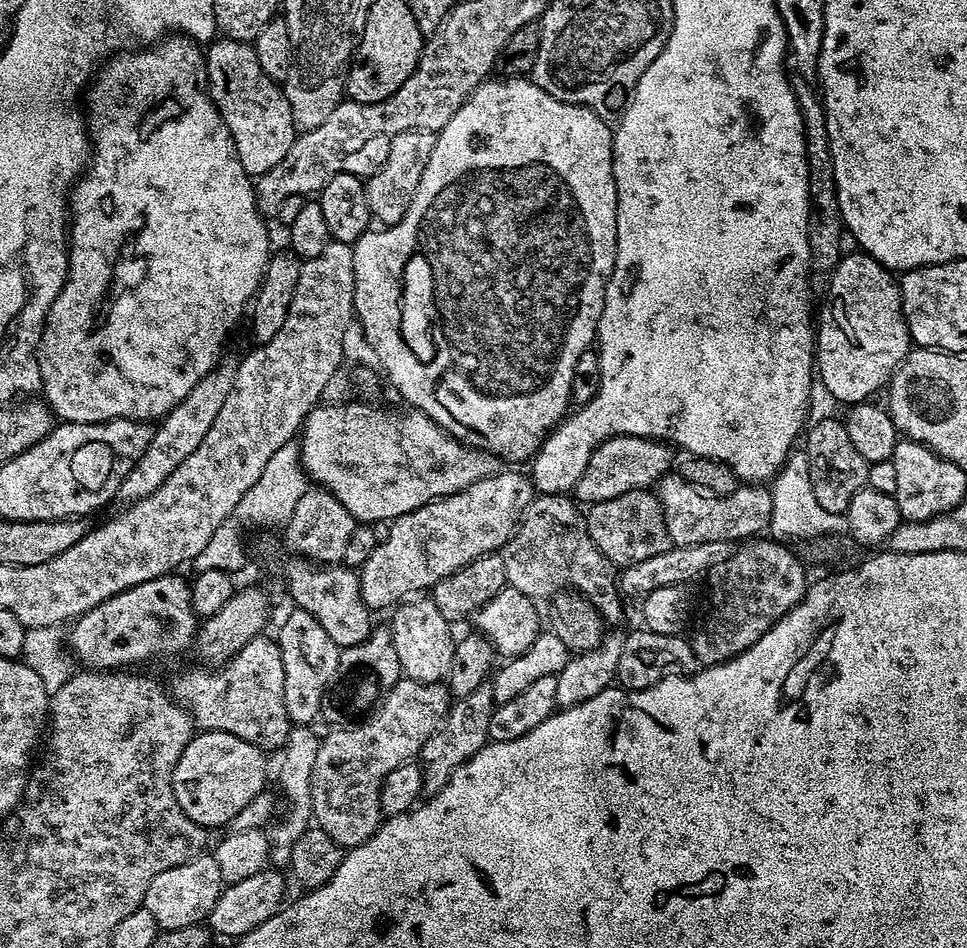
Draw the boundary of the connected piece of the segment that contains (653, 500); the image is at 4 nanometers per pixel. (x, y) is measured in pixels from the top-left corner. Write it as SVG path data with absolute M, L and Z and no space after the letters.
M636 488L619 495L618 498L591 505L585 520L587 532L596 548L618 568L632 567L638 562L664 553L672 546L660 500L648 488Z

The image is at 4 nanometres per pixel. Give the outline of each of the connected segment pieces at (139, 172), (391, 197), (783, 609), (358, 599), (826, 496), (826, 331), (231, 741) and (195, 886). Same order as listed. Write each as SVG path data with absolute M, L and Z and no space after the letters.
M172 34L161 39L155 46L132 50L109 59L95 73L86 89L86 131L90 141L90 163L70 188L68 281L44 317L40 341L36 347L42 396L57 421L69 424L101 424L107 420L156 422L167 416L220 363L228 331L232 324L239 322L243 312L245 315L246 305L260 291L260 280L264 277L270 255L268 224L256 205L253 177L242 170L234 138L220 117L219 110L213 106L212 97L208 95L205 59L199 43L183 35Z
M406 130L390 142L390 154L386 154L386 162L373 176L367 177L364 189L366 202L372 211L372 220L384 226L402 222L406 210L410 210L410 202L414 202L414 194L418 194L418 186L422 182L422 170L426 170L426 162L430 162L430 154L434 150L435 132L426 130Z
M756 538L737 547L730 558L716 563L707 572L706 612L690 636L699 665L712 667L737 658L800 603L808 589L806 572L785 546L778 540Z
M276 544L261 546L264 564L270 571L277 572L284 579L284 584L288 587L293 602L296 603L293 605L299 611L314 614L314 618L318 618L322 625L322 630L326 630L326 634L334 638L340 649L358 646L373 635L373 613L362 602L360 577L353 569L343 566L317 566L302 556L286 555L281 545Z
M828 416L806 432L808 444L806 451L809 456L810 483L814 495L823 509L831 514L845 515L850 506L850 498L858 494L868 483L868 464L858 454L858 449L850 442L850 434L846 434L843 419Z
M852 250L852 253L841 255L838 266L832 275L832 285L829 286L826 299L828 305L818 316L818 327L814 332L814 368L818 380L824 383L824 388L836 400L841 400L844 406L862 404L873 399L876 391L887 389L889 380L898 370L898 366L910 351L908 327L904 321L904 311L900 305L900 285L894 279L893 273L866 253Z
M197 731L191 742L182 750L178 766L174 766L172 789L178 806L194 822L215 830L231 825L232 819L243 810L259 792L265 791L268 780L268 764L265 753L242 738L225 732Z
M201 854L182 866L174 866L174 870L162 870L162 874L158 874L158 878L154 878L146 889L144 908L150 910L160 929L179 930L181 926L194 926L207 921L224 888L215 855Z

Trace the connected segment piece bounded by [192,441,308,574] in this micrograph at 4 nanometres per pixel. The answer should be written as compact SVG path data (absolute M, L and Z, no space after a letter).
M292 441L282 446L277 453L270 456L262 474L250 490L239 499L238 506L228 516L226 522L214 530L213 537L206 542L206 547L192 561L195 573L202 570L222 570L236 574L246 564L244 548L244 528L264 528L266 526L281 527L287 524L298 501L308 489L307 472L301 466L299 445Z

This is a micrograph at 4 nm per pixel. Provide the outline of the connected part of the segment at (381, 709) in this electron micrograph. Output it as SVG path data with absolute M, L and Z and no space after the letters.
M401 678L391 689L383 693L382 699L375 705L373 714L369 720L364 720L361 724L356 724L353 728L336 728L328 737L321 739L318 746L318 754L315 755L314 770L310 776L310 806L312 807L312 820L315 827L326 830L326 834L330 834L330 838L334 838L334 842L338 842L341 848L347 850L349 848L357 848L362 842L376 833L382 823L382 813L380 811L380 791L382 790L382 782L386 778L386 774L390 774L390 770L398 770L398 766L415 761L419 757L422 746L426 742L426 738L430 738L430 734L434 734L439 730L444 718L448 714L450 707L450 693L443 683L423 684L417 680L409 680Z

